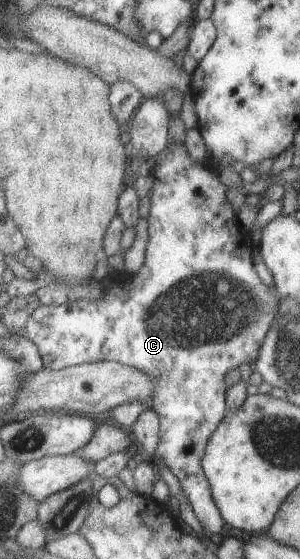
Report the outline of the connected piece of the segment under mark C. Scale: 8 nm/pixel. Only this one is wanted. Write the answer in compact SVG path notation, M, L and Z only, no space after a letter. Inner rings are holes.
M176 143L170 146L159 158L159 166L154 172L155 186L151 192L152 205L149 228L149 244L147 246L147 259L143 267L133 276L133 281L122 282L122 284L107 285L106 297L102 299L83 299L71 301L59 306L43 305L38 308L28 326L26 326L23 336L35 343L40 349L42 357L45 359L46 368L56 371L62 371L71 367L84 365L87 363L96 363L101 361L120 362L147 372L157 380L155 400L152 408L160 416L162 422L162 442L158 446L158 452L154 460L162 458L173 474L180 480L183 490L186 490L186 496L190 498L190 503L197 514L201 525L204 527L206 537L211 540L211 534L221 534L224 532L226 520L216 503L213 494L213 487L205 472L205 457L207 454L210 440L217 434L218 428L225 422L229 413L229 373L239 366L244 366L248 362L257 362L261 358L261 351L265 346L267 337L273 329L274 322L281 312L282 298L277 287L266 284L256 270L255 255L253 254L254 244L249 237L249 233L244 230L240 220L238 220L237 209L232 205L228 197L228 188L220 182L220 178L215 174L208 162L196 162L185 144ZM200 278L212 278L212 284L216 284L216 290L206 292L206 282L200 286Z

